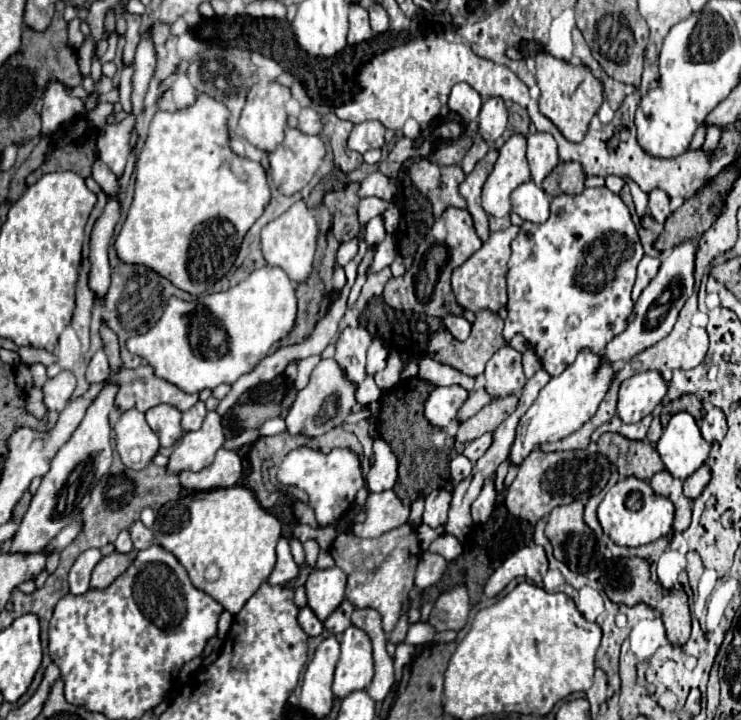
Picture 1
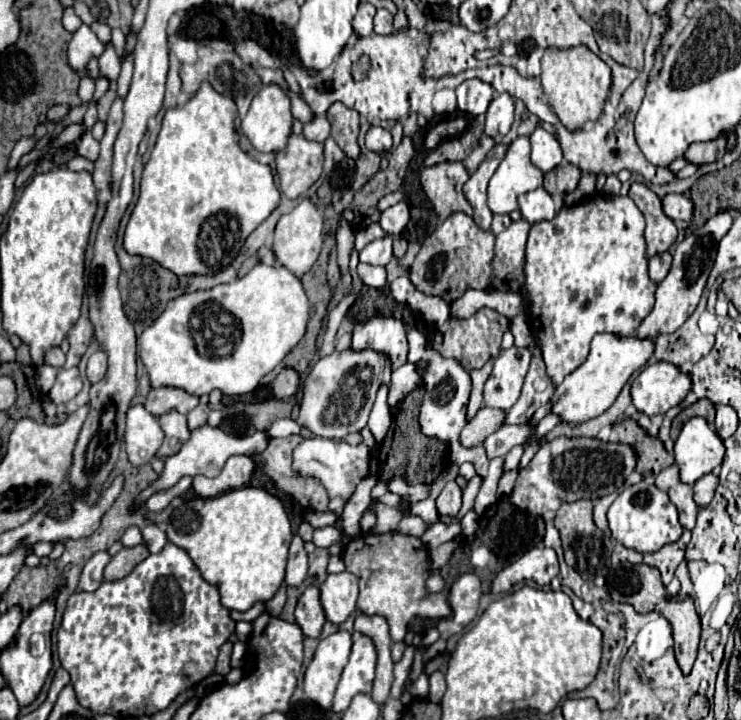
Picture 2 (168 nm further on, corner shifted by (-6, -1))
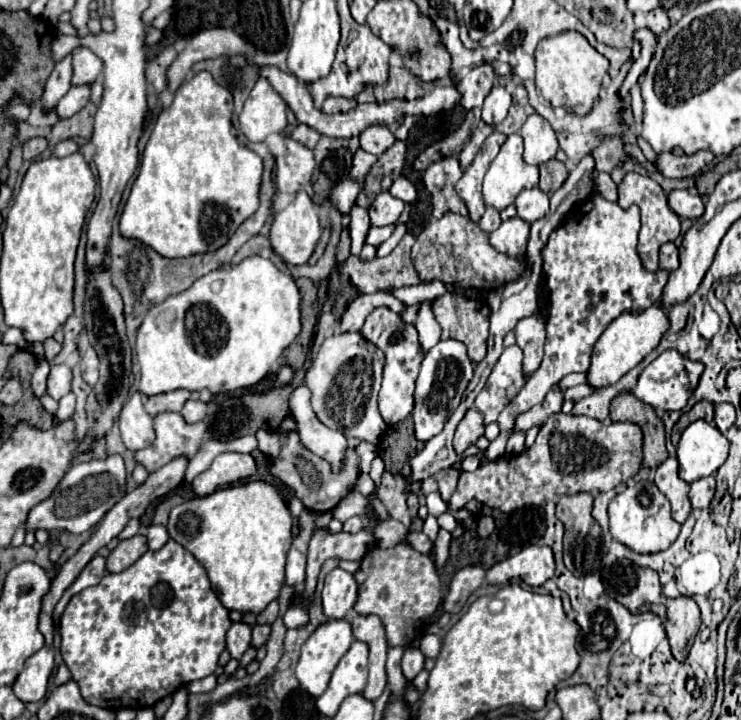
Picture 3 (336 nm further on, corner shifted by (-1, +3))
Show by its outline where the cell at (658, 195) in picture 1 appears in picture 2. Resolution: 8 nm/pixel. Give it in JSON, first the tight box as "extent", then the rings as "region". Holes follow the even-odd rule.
{"extent":[663,193,693,225],"region":[[[669,193],[663,197],[663,211],[669,219],[673,219],[677,225],[685,225],[693,217],[693,203],[685,195]]]}

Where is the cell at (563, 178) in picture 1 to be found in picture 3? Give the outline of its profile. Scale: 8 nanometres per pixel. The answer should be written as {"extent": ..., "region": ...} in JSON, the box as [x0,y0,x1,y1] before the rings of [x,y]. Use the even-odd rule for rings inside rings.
{"extent":[540,159,568,195],"region":[[[550,159],[540,165],[540,189],[548,195],[554,193],[558,187],[562,187],[566,177],[568,177],[568,171],[564,163],[560,163],[558,159]]]}

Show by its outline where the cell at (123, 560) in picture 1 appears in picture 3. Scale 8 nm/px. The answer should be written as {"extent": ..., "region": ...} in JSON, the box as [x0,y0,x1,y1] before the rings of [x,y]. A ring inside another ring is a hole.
{"extent":[106,535,148,573],"region":[[[134,535],[132,539],[120,541],[118,547],[110,553],[106,569],[110,573],[120,573],[120,571],[128,569],[132,563],[136,563],[146,551],[148,551],[148,545],[146,545],[144,535]]]}

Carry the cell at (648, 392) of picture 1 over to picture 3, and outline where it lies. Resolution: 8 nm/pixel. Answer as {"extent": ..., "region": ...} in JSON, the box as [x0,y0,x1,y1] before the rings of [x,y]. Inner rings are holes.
{"extent":[632,349,704,411],"region":[[[668,349],[664,351],[660,357],[656,357],[638,377],[638,385],[632,389],[632,393],[652,405],[654,409],[662,409],[662,411],[680,411],[684,409],[684,405],[688,403],[688,399],[692,397],[700,375],[704,371],[704,365],[700,361],[690,361],[688,357],[680,355],[676,349]]]}

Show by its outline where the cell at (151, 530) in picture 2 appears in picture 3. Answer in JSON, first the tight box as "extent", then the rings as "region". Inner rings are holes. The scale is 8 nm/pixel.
{"extent":[146,525,170,551],"region":[[[150,525],[146,537],[148,537],[148,547],[150,547],[152,551],[164,547],[164,543],[170,539],[170,535],[168,535],[168,531],[166,531],[164,525]]]}

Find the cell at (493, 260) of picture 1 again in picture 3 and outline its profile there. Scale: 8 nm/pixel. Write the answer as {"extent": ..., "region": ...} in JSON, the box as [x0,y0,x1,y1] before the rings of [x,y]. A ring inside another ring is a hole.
{"extent":[490,217,530,257],"region":[[[512,217],[508,221],[502,221],[500,227],[490,233],[490,245],[510,257],[520,257],[528,245],[528,231],[530,223],[522,221],[520,217]]]}

